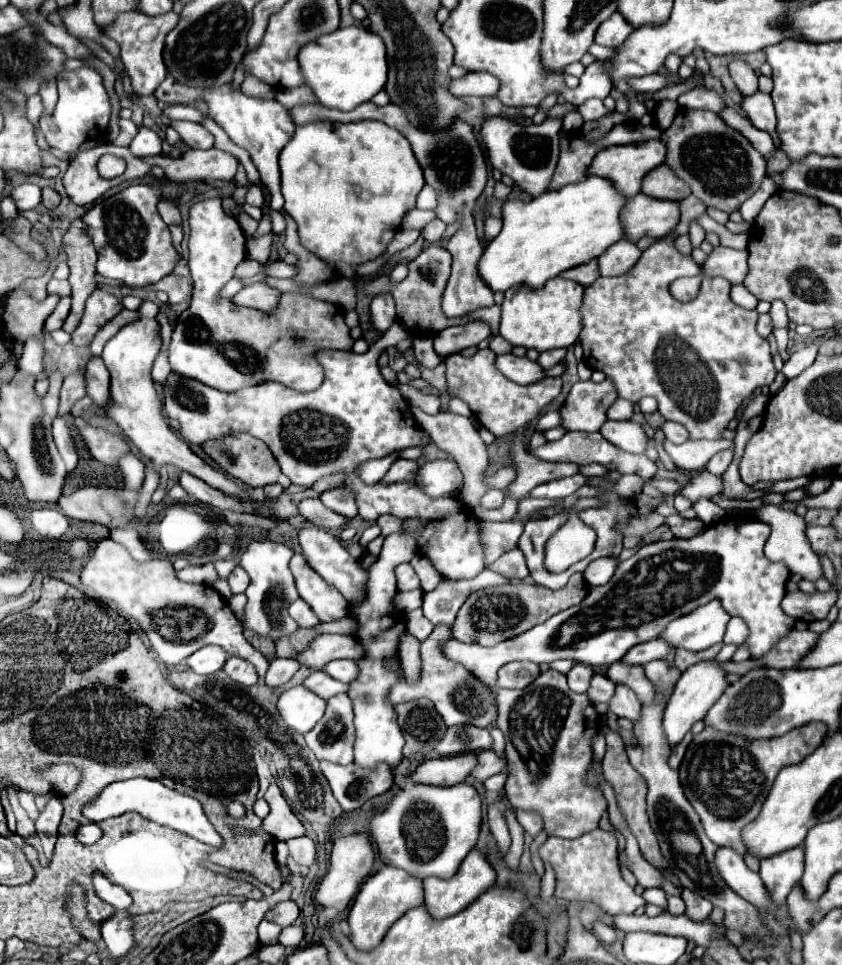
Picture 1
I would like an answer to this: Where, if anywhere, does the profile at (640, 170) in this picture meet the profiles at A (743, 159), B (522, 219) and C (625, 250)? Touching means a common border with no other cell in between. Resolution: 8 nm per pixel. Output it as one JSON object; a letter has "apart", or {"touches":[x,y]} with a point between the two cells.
{"A":{"touches":[665,148]},"B":{"touches":[609,182]},"C":"apart"}

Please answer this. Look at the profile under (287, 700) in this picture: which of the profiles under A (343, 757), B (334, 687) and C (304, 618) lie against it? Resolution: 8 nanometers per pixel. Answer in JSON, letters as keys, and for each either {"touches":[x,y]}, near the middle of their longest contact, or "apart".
{"A":{"touches":[319,719]},"B":{"touches":[313,692]},"C":"apart"}

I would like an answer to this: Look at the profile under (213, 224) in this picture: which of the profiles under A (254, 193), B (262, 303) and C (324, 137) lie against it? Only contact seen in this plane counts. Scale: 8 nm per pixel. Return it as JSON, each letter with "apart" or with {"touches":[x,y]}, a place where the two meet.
{"A":"apart","B":{"touches":[257,308]},"C":{"touches":[299,238]}}

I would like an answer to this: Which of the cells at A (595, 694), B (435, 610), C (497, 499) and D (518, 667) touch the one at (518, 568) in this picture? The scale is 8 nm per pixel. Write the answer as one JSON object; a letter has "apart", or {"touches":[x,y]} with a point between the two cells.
{"A":"apart","B":{"touches":[498,573]},"C":"apart","D":"apart"}

